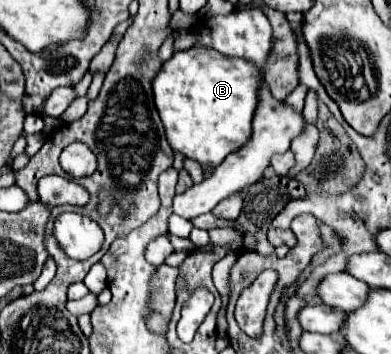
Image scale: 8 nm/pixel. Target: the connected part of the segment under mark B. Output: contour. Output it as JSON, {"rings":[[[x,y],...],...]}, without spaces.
{"rings":[[[204,46],[174,52],[152,82],[154,102],[172,150],[196,160],[208,176],[230,152],[246,144],[260,82],[260,72],[250,60],[230,58]]]}

